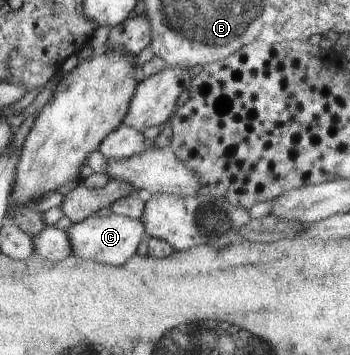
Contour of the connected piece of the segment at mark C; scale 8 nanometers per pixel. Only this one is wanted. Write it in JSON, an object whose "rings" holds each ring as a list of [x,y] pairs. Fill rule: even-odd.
{"rings":[[[111,213],[109,216],[89,215],[77,223],[71,223],[65,232],[71,242],[71,255],[97,264],[119,266],[135,255],[141,238],[144,238],[145,228],[140,219]]]}

